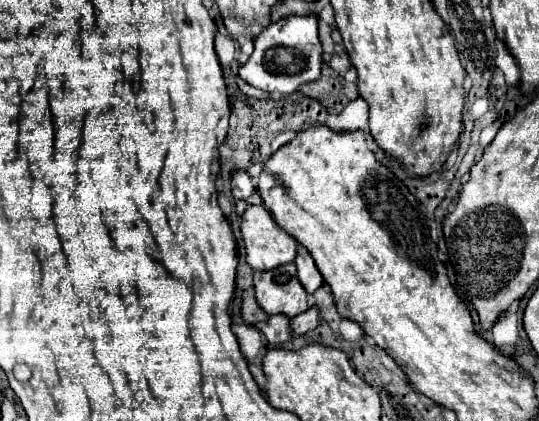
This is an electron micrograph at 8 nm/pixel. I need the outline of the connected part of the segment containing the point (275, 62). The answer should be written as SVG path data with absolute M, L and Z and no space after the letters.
M286 16L260 32L254 40L254 52L248 62L238 70L240 78L254 88L266 90L270 94L292 94L298 86L314 82L320 76L322 68L322 46L318 40L318 16Z

